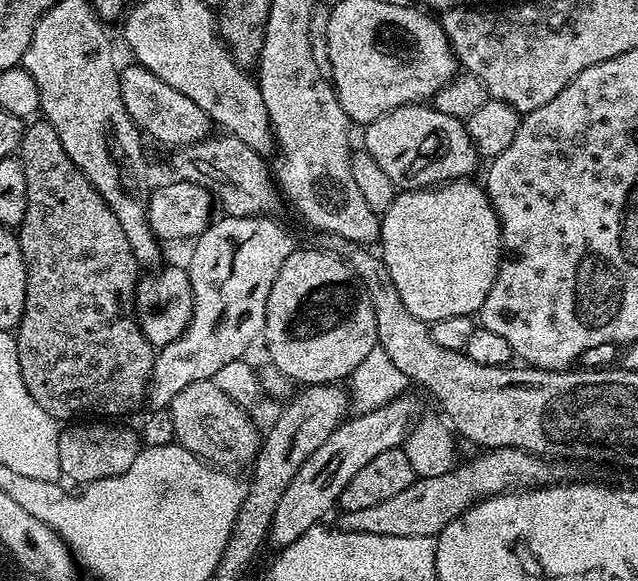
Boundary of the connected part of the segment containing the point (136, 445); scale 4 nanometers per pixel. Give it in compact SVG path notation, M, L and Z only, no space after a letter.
M88 420L67 425L60 433L58 455L63 477L83 486L125 473L142 447L139 433L116 422Z

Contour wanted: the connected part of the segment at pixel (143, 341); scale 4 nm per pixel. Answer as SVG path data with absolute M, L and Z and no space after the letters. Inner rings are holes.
M40 118L29 123L24 130L24 137L20 143L18 159L26 170L26 218L21 222L18 235L20 249L26 266L26 302L24 303L24 317L21 318L14 335L18 346L19 365L22 368L23 381L38 406L42 406L46 413L52 415L59 422L76 422L81 418L120 418L127 412L135 410L139 404L145 403L148 394L148 384L152 381L152 367L156 361L157 349L146 338L146 334L140 329L140 321L134 315L134 301L136 298L136 285L142 279L142 266L130 254L124 256L112 256L112 232L114 233L114 221L110 206L94 190L94 186L70 162L66 150L62 150L62 142L58 142L58 134L48 121Z

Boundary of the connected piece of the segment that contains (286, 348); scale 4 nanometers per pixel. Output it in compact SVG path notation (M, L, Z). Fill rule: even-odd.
M315 246L297 247L274 278L262 340L268 343L271 367L297 385L347 381L358 362L378 346L372 299L347 260Z

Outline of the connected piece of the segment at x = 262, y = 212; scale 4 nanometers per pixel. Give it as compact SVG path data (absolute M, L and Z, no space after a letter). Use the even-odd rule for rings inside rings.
M209 134L204 140L199 140L198 142L194 142L193 144L185 144L183 146L177 147L175 149L176 152L172 156L172 176L177 180L185 180L186 182L194 182L198 186L202 186L207 192L211 194L214 198L215 203L217 205L220 204L224 207L223 211L230 216L272 216L276 214L276 211L279 210L280 204L282 205L282 193L274 179L273 169L270 167L270 164L267 164L265 157L261 155L261 153L255 152L254 150L250 150L250 146L246 146L246 142L242 142L242 138L238 138L237 136L233 136L231 134L219 134L220 136L216 136L217 134Z

